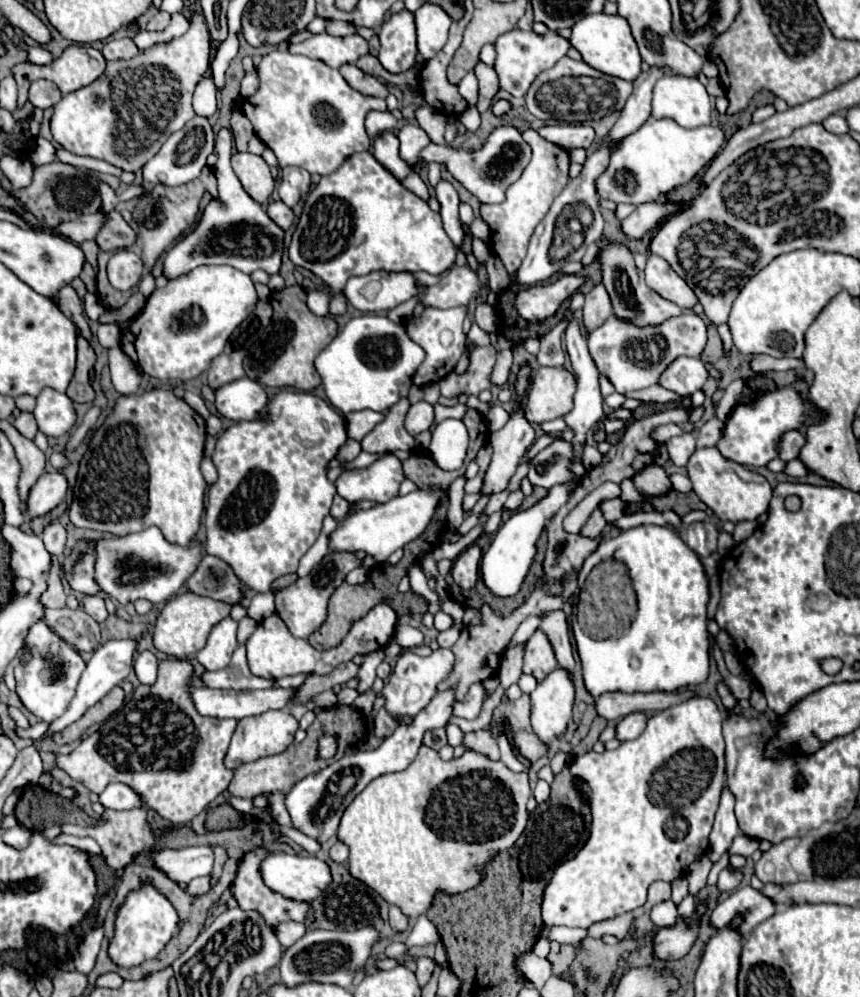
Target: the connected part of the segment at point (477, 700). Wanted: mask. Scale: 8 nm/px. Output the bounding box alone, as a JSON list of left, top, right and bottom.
[453,682,483,720]

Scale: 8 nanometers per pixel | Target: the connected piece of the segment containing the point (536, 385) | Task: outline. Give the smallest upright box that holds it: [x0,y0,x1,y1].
[525,368,577,422]

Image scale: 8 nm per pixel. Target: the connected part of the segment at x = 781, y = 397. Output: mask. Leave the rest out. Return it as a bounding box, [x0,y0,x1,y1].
[717,370,813,466]

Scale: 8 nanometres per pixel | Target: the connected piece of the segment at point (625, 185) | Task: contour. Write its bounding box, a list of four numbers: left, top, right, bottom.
[597,118,723,204]

